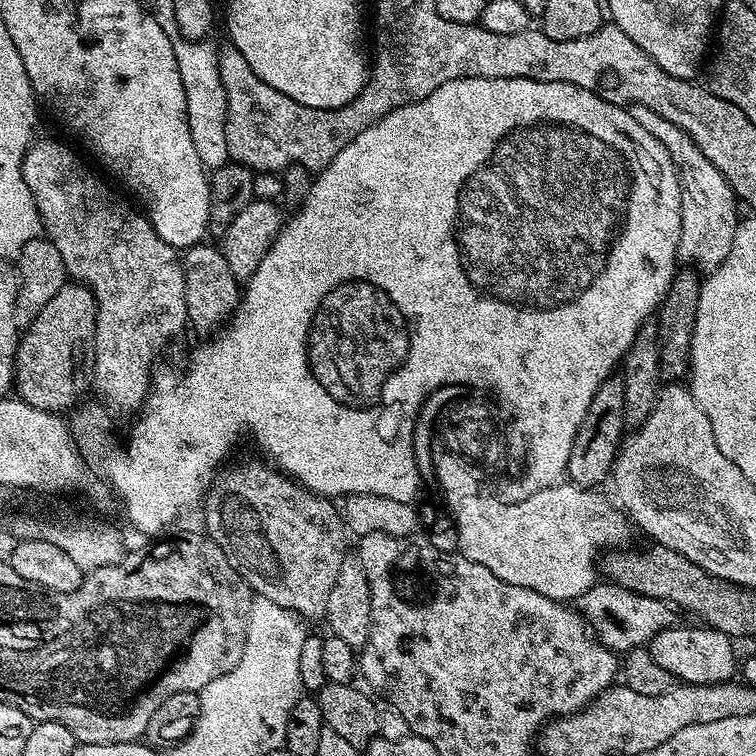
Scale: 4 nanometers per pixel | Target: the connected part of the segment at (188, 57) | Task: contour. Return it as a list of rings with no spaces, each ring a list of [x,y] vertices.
[[[175,22],[164,24],[164,33],[171,38],[174,46],[174,58],[178,58],[178,74],[182,74],[182,90],[186,90],[186,110],[188,111],[188,125],[190,134],[196,145],[203,145],[203,140],[223,141],[224,138],[224,111],[226,110],[226,90],[222,86],[220,73],[220,52],[211,44],[208,38],[202,40],[185,40],[181,36]]]

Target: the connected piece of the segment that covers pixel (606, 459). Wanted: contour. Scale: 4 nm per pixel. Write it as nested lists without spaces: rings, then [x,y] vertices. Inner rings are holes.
[[[610,374],[594,390],[594,398],[590,398],[590,406],[586,410],[586,418],[582,426],[578,426],[578,434],[574,434],[574,446],[570,446],[567,479],[583,488],[601,487],[603,480],[607,481],[616,466],[616,455],[626,436],[624,411],[626,410],[626,390],[624,378],[620,374]]]

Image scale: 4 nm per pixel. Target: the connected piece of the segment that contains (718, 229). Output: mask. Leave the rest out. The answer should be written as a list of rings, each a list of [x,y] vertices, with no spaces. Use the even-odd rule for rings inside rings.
[[[641,104],[631,105],[630,114],[634,122],[650,130],[650,134],[654,134],[654,138],[658,138],[662,146],[666,146],[676,167],[676,173],[680,179],[680,213],[682,214],[680,252],[684,254],[686,252],[717,252],[717,254],[728,252],[730,246],[734,246],[734,234],[738,223],[738,215],[736,216],[738,197],[730,182],[722,174],[722,170],[718,170],[718,166],[714,166],[714,162],[710,162],[710,158],[706,158],[706,154],[698,150],[698,146],[692,141],[690,134],[686,134],[686,130],[674,126],[674,122],[666,122],[662,114]]]

